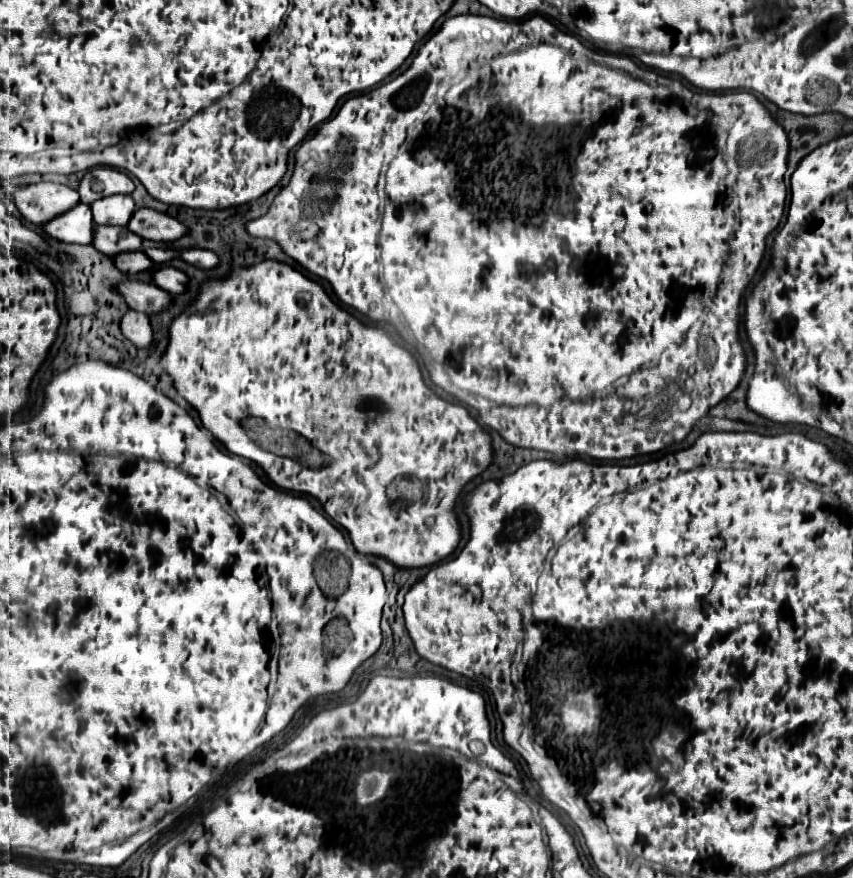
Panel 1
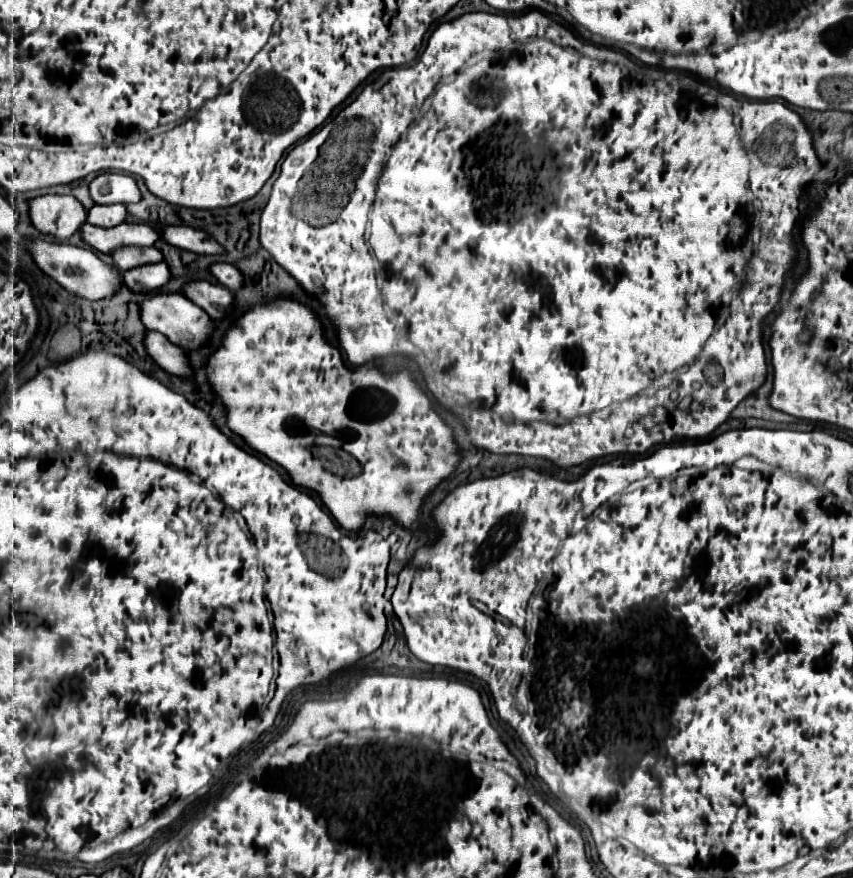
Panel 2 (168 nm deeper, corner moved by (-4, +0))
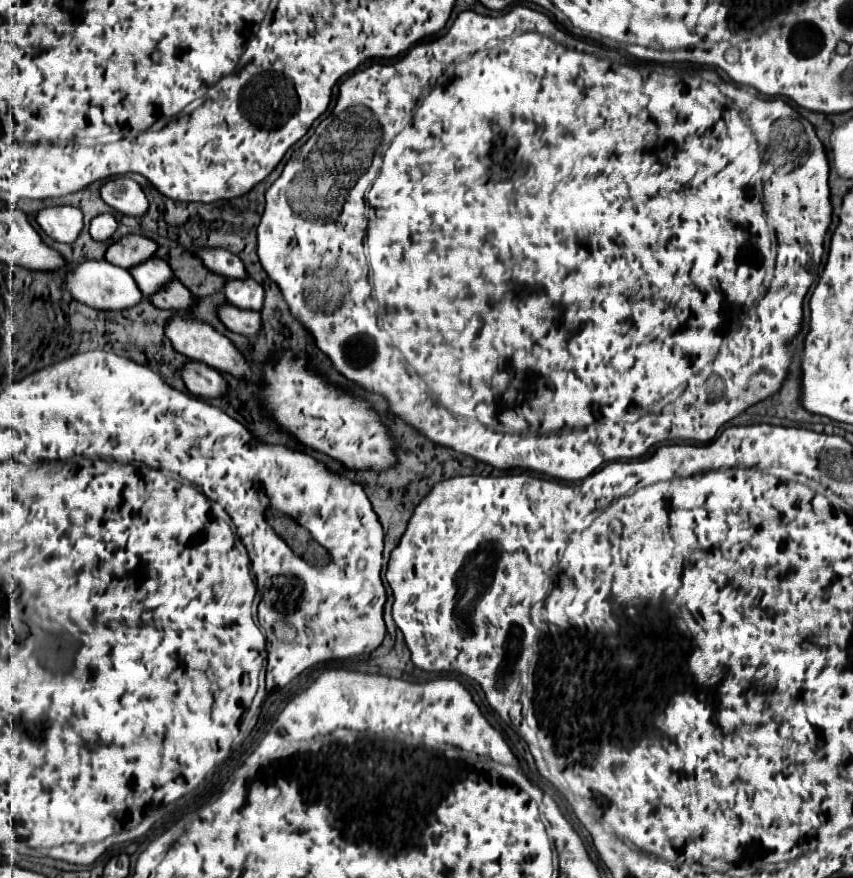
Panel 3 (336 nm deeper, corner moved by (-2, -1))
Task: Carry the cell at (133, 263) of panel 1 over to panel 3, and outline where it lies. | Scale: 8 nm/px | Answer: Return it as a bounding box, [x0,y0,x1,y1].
[147,280,191,312]

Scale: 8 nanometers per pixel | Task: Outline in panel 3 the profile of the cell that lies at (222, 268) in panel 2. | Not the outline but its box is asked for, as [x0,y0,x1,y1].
[225,278,263,312]

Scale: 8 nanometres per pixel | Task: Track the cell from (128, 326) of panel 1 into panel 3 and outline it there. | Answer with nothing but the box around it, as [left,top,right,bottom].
[179,362,227,398]

